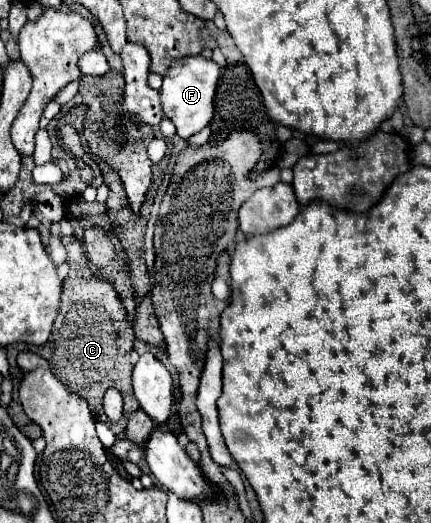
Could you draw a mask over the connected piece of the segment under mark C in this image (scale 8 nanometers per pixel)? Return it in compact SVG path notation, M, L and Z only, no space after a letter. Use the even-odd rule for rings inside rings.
M63 239L63 245L67 247L67 263L69 263L69 275L63 281L63 291L61 291L61 307L59 315L53 323L51 337L45 345L35 347L27 345L29 351L41 353L49 363L51 369L69 389L77 395L81 395L89 407L91 415L103 423L109 425L109 429L123 437L125 433L125 419L139 407L133 387L131 387L131 363L129 363L129 351L133 347L135 335L131 329L131 323L127 319L125 307L113 289L111 283L95 277L95 273L89 269L85 251L81 249L77 239ZM109 387L117 387L123 393L125 399L125 413L123 421L111 423L107 415L103 413L103 393Z

